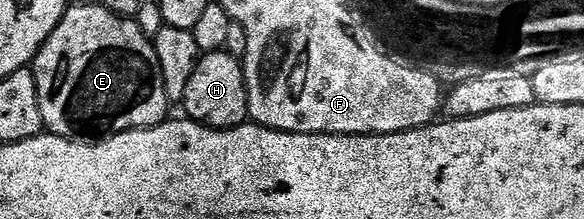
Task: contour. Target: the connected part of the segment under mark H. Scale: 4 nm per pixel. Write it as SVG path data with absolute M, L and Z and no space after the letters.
M227 52L204 54L194 68L194 76L190 76L190 84L186 84L182 109L191 121L212 130L232 130L245 125L249 121L248 89L241 59Z

